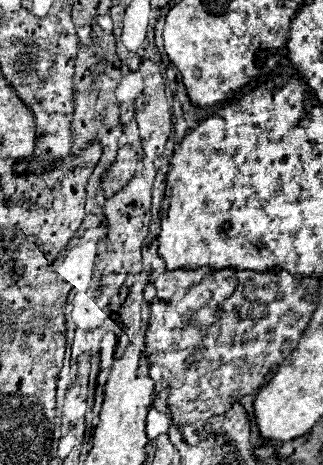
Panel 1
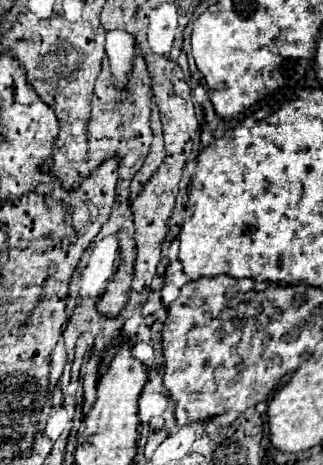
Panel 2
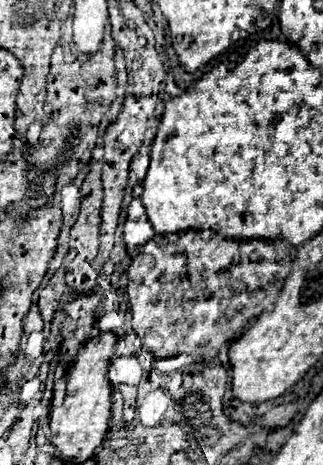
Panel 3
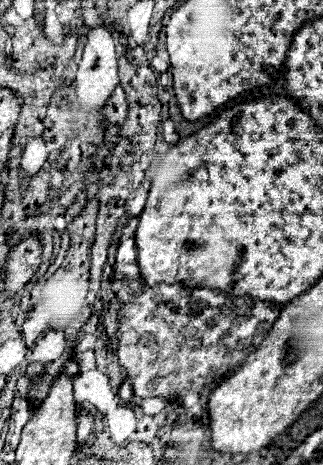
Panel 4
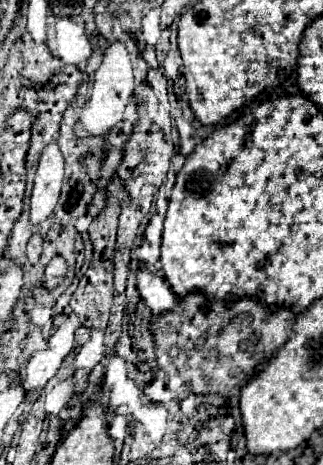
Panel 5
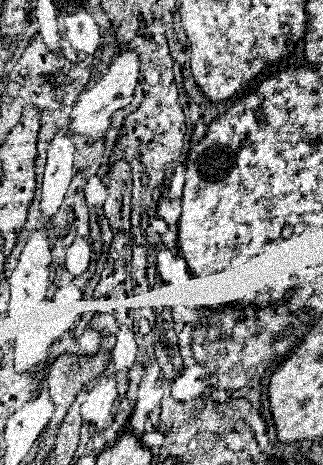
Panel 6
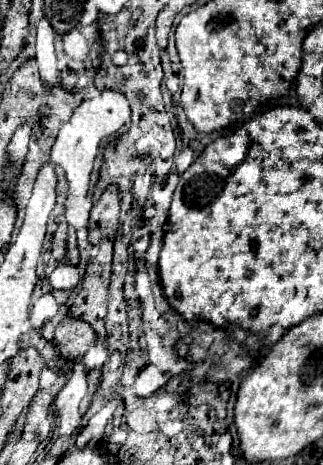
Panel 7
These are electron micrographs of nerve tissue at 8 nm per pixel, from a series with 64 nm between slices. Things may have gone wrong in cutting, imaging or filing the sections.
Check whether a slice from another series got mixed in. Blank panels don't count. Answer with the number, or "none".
none

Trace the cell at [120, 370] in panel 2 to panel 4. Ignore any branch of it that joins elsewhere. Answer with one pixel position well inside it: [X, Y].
[48, 442]

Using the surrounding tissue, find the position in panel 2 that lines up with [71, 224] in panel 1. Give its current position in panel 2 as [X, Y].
[92, 223]

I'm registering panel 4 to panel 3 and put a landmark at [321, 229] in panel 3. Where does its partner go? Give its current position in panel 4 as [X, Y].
[311, 282]

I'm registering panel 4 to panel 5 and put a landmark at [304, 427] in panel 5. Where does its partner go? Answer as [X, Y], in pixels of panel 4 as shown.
[269, 432]

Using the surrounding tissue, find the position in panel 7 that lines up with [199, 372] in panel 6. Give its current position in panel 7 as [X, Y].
[167, 373]

